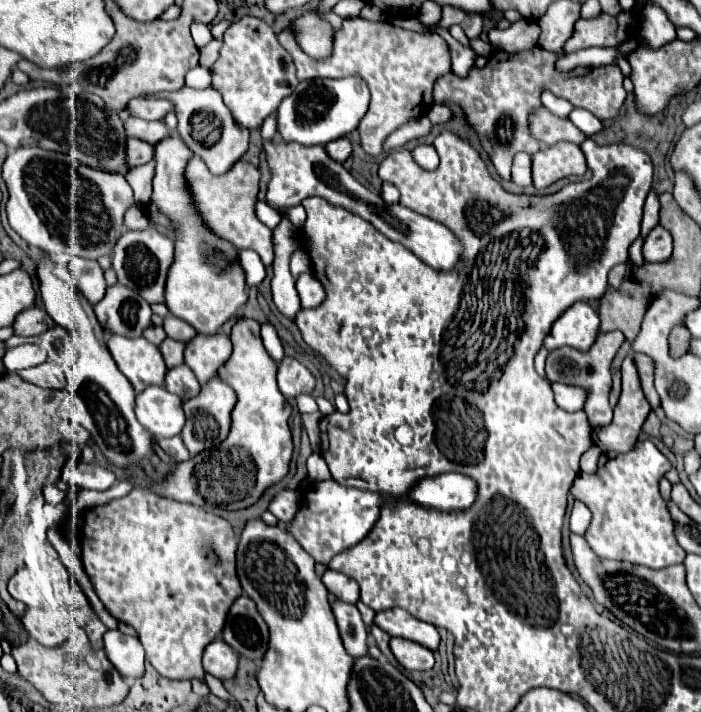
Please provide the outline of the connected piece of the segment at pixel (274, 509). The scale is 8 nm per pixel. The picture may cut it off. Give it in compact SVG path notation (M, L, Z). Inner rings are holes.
M280 491L272 503L270 503L270 513L274 513L280 521L292 521L292 517L298 513L298 507L300 507L300 495L298 491Z

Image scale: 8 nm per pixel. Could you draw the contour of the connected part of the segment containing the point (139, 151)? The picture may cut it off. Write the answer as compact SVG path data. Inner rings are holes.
M128 137L126 153L128 153L128 167L144 165L144 163L152 161L152 157L154 157L154 145L148 145L146 141L136 139L136 137Z

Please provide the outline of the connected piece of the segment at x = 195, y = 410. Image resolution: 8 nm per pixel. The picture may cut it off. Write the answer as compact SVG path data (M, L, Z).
M214 377L208 385L202 387L200 395L184 403L184 413L186 413L186 425L182 429L182 441L186 449L190 451L190 457L220 445L228 431L230 431L230 411L236 405L236 393L220 381L220 377Z

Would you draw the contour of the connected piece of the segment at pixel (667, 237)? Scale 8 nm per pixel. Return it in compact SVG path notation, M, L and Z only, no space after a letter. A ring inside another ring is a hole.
M656 225L644 239L642 253L649 263L667 261L672 257L672 235L662 225Z

